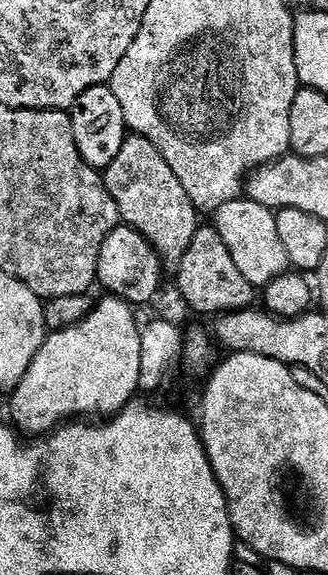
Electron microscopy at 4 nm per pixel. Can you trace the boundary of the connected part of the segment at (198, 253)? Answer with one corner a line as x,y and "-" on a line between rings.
212,225
198,226
191,249
187,249
183,261
175,268
175,275
185,303
194,313
200,313
205,307
217,307
222,313
228,313
254,306
255,288
247,281
247,277
243,277
243,273
239,273
230,250
223,245
223,237
219,237
217,228

